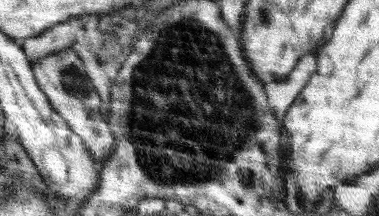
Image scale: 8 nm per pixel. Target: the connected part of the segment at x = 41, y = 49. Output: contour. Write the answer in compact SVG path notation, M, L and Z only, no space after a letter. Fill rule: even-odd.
M73 17L69 21L63 21L62 24L46 29L38 36L20 40L20 44L25 50L30 63L33 63L33 61L39 61L41 57L47 57L47 55L55 53L55 51L63 51L67 47L71 48L75 42L77 31L81 31L83 28L82 17Z

